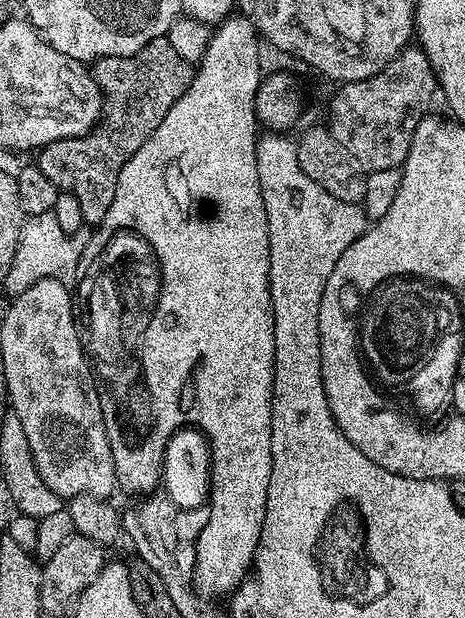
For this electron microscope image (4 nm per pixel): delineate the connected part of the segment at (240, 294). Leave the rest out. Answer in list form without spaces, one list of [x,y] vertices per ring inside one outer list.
[[[229,16],[219,23],[212,31],[212,39],[206,48],[206,56],[204,62],[208,66],[208,82],[200,82],[194,80],[188,85],[188,90],[179,98],[174,104],[174,108],[170,108],[170,112],[166,112],[166,116],[162,120],[162,124],[158,124],[158,128],[154,128],[154,132],[146,140],[146,144],[142,144],[142,148],[132,151],[130,160],[126,160],[126,164],[122,168],[122,172],[118,172],[118,188],[114,188],[114,201],[110,204],[110,212],[106,212],[105,220],[108,221],[108,226],[136,226],[136,230],[144,230],[144,234],[148,234],[148,238],[152,238],[152,242],[156,242],[156,250],[160,250],[160,258],[164,258],[164,298],[160,298],[160,310],[156,310],[156,318],[152,318],[152,326],[148,326],[148,338],[144,338],[144,369],[148,370],[148,390],[152,390],[152,402],[156,402],[156,434],[152,434],[152,446],[160,446],[160,442],[168,442],[168,438],[173,433],[184,427],[195,427],[205,435],[211,446],[212,452],[212,467],[211,467],[211,493],[210,501],[207,503],[210,508],[210,520],[206,524],[206,528],[202,529],[200,535],[194,543],[196,552],[196,569],[194,571],[194,586],[199,590],[205,598],[209,600],[220,600],[225,596],[231,595],[233,590],[240,587],[240,583],[249,577],[250,571],[253,569],[256,561],[256,549],[258,548],[258,540],[262,536],[262,524],[266,516],[266,500],[268,499],[268,489],[270,488],[270,472],[272,471],[272,377],[274,376],[274,308],[272,307],[272,297],[270,296],[270,236],[268,235],[268,221],[266,220],[266,208],[262,200],[262,192],[260,191],[260,181],[258,180],[258,160],[256,159],[256,143],[258,141],[258,121],[255,114],[255,93],[258,92],[259,84],[262,79],[262,71],[260,72],[260,46],[262,47],[261,39],[258,37],[254,24],[249,18],[243,16]]]

